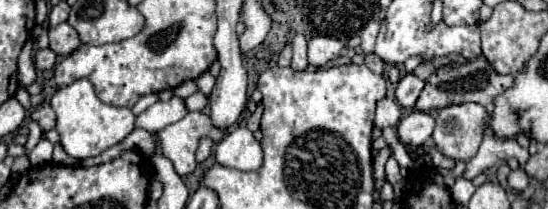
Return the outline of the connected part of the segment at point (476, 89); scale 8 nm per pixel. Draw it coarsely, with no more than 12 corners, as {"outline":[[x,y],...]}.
{"outline":[[480,55],[432,73],[416,109],[480,103],[488,115],[514,83]]}

